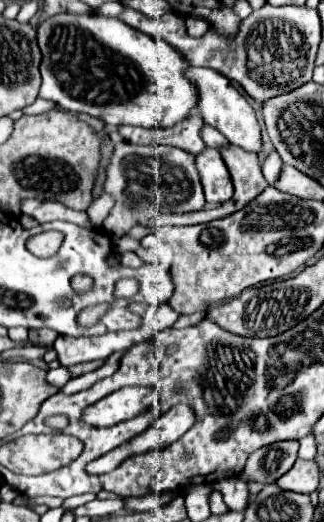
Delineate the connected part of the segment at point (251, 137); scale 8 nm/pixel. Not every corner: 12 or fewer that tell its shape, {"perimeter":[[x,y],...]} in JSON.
{"perimeter":[[189,67],[199,111],[231,145],[259,155],[261,127],[233,83]]}

